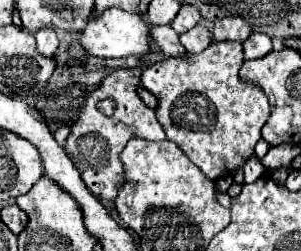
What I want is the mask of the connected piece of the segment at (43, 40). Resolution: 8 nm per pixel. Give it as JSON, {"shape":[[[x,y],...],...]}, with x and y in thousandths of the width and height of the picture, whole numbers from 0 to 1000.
{"shape":[[[130,116],[116,131],[116,155],[123,155],[123,203],[136,219],[150,219],[150,227],[176,227],[183,219],[196,163],[189,163],[189,139],[183,139],[176,116]]]}

